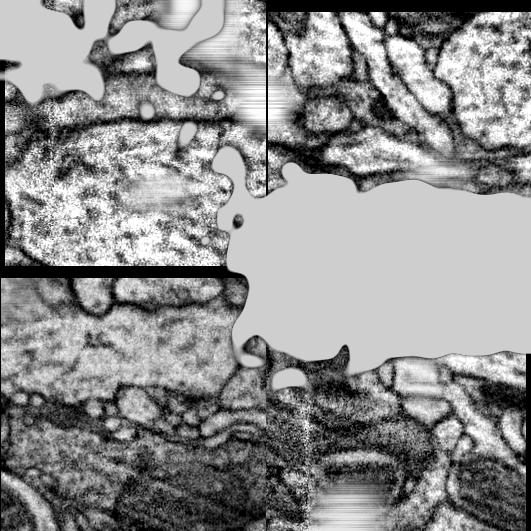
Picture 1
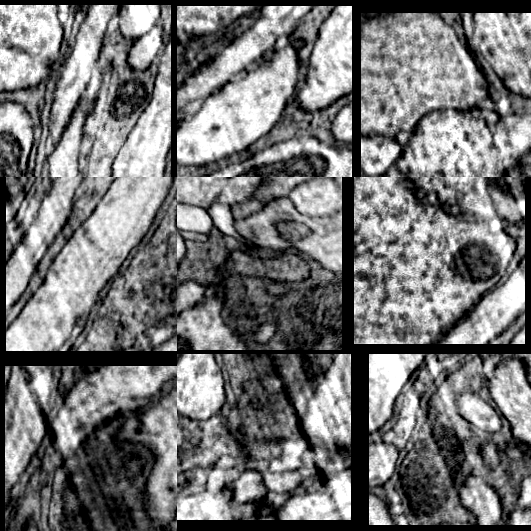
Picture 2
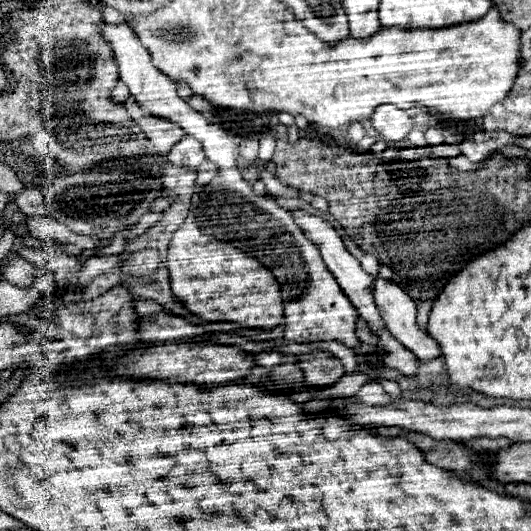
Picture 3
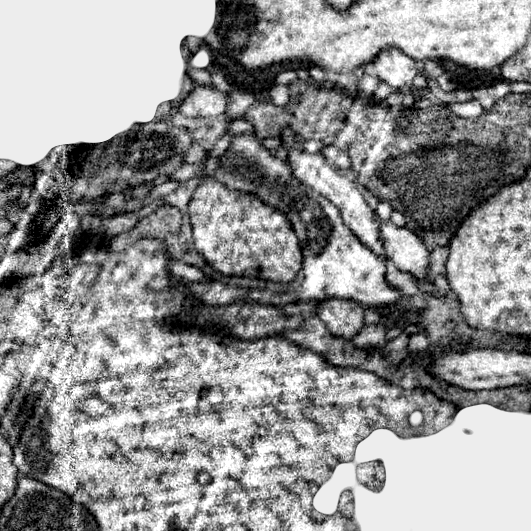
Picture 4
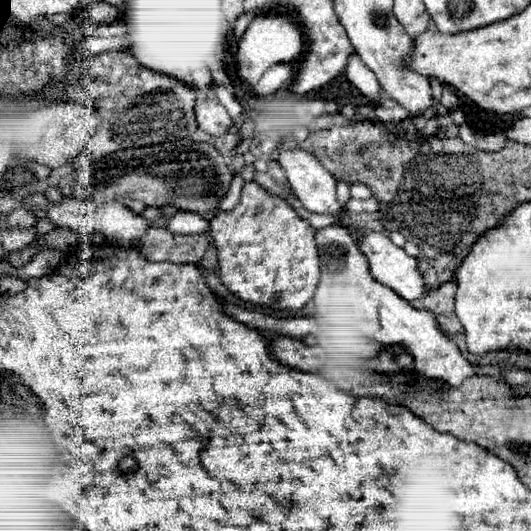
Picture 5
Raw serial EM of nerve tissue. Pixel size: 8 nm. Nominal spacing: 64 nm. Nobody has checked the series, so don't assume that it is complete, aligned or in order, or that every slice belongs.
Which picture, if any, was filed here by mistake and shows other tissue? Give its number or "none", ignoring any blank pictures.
2

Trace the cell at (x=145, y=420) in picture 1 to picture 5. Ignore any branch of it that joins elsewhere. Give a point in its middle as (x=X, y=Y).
(x=363, y=4)

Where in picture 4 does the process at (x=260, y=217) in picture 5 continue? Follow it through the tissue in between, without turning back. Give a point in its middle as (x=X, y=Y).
(x=239, y=235)

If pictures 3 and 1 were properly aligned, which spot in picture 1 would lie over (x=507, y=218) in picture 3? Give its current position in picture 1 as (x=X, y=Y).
(x=242, y=496)

